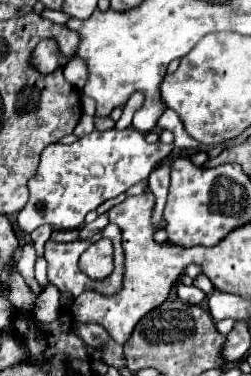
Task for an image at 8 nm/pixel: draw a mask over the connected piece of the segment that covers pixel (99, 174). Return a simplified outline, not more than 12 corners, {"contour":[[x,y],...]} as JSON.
{"contour":[[135,128],[51,144],[17,224],[83,226],[171,154]]}

